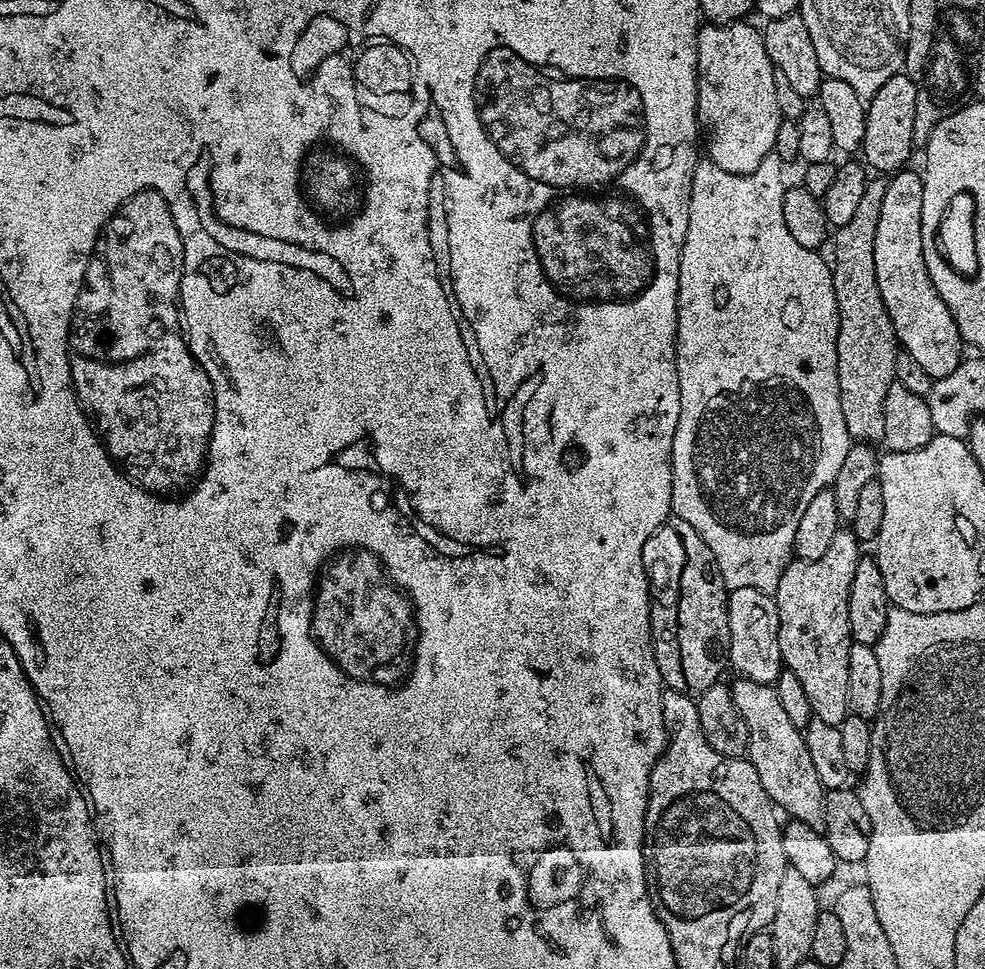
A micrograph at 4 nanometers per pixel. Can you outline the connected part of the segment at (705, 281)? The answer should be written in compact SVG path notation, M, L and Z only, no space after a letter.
M773 154L767 156L750 174L730 174L711 160L704 158L692 171L692 193L688 207L686 238L680 255L678 294L676 295L676 373L680 413L678 426L672 439L672 507L671 511L690 526L710 546L716 559L716 569L724 579L724 587L757 588L769 594L775 593L776 583L793 559L794 530L810 506L810 498L831 486L842 470L842 461L850 447L846 422L842 418L842 402L838 390L838 302L832 281L833 265L820 257L819 251L803 248L790 238L786 222L782 218L782 202L786 191L785 165Z

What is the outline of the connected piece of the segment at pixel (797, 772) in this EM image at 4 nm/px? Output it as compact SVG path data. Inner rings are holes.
M743 678L737 681L730 688L732 701L748 735L746 758L754 766L764 793L777 809L785 808L791 819L800 820L811 828L823 829L826 790L820 784L818 774L814 774L803 731L796 728L786 710L782 710L775 687Z

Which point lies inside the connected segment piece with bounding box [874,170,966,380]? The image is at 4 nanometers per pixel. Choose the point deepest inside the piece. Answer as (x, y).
(924, 327)

